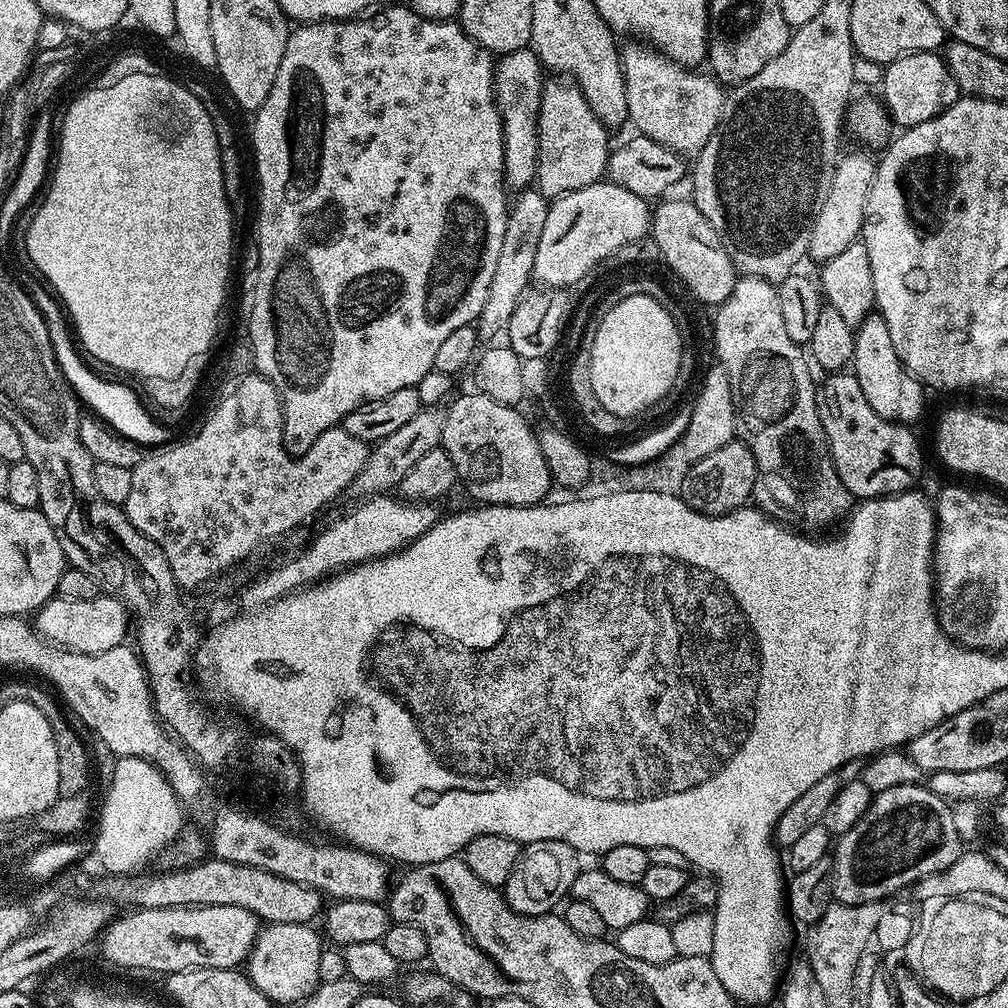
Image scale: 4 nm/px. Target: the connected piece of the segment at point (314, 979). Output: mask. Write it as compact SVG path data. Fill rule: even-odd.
M268 924L257 934L256 945L248 953L246 975L273 1005L299 1005L321 984L318 958L322 951L322 936L314 929L312 924Z

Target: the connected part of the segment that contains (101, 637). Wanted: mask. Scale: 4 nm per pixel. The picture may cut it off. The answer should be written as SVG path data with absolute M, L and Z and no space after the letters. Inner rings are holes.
M101 594L94 598L66 598L55 595L40 607L34 616L34 627L45 640L82 654L102 654L102 650L114 650L125 643L130 609L117 596Z

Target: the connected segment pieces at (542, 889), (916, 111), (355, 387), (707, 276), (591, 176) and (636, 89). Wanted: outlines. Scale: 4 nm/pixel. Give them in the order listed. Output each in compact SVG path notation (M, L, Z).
M558 839L529 841L503 886L504 900L520 916L545 916L567 897L582 870L580 854Z
M939 51L906 54L890 62L884 68L883 90L882 103L891 123L900 124L901 129L913 128L922 122L930 122L930 118L938 118L938 114L962 96Z
M400 4L385 6L363 18L351 20L317 20L304 22L300 28L289 35L286 42L286 54L282 58L282 66L278 66L278 78L274 78L274 86L270 86L270 94L266 102L254 113L256 120L252 124L252 148L256 151L256 180L260 183L260 209L256 212L256 289L252 292L252 313L248 316L246 335L253 342L255 371L264 376L278 390L280 405L284 408L284 449L294 457L306 454L310 446L326 430L337 427L346 414L369 402L384 400L394 390L415 388L416 383L425 374L434 369L434 357L442 346L443 340L452 331L461 326L476 324L482 314L482 306L486 306L486 294L490 294L490 281L494 279L494 269L498 263L498 254L502 251L502 238L506 235L506 222L510 207L510 192L504 183L504 124L500 120L500 112L496 108L496 74L494 71L493 53L487 52L470 34L460 29L455 19L431 20L422 18L410 6L404 8Z
M672 198L661 199L655 205L650 229L650 237L657 243L663 262L665 260L668 263L669 270L673 272L671 275L683 285L687 294L701 305L719 306L724 304L726 298L730 298L730 294L734 290L738 279L738 269L733 264L730 254L726 254L726 250L722 246L722 238L718 238L718 234L714 234L714 226L710 226L710 222L706 222L706 218L702 218L702 210L698 210L698 206L693 204L691 199L668 199Z
M548 78L542 90L542 106L538 114L538 158L536 159L535 187L543 196L555 198L565 196L574 190L582 190L582 186L601 183L608 170L609 129L594 114L590 102L582 94L579 84L568 78Z
M628 42L632 44L623 45L620 48L620 61L624 67L624 81L626 82L626 104L628 106L628 118L631 127L636 127L635 131L639 135L650 138L654 142L658 142L662 146L666 146L670 150L680 153L685 158L695 158L699 156L700 152L706 146L706 142L710 142L710 134L714 134L714 130L718 126L718 122L722 118L722 110L724 109L724 98L726 95L725 89L722 87L719 80L713 78L711 75L705 74L703 76L700 70L692 66L685 66L674 62L670 57L664 55L663 52L649 46L644 42Z

